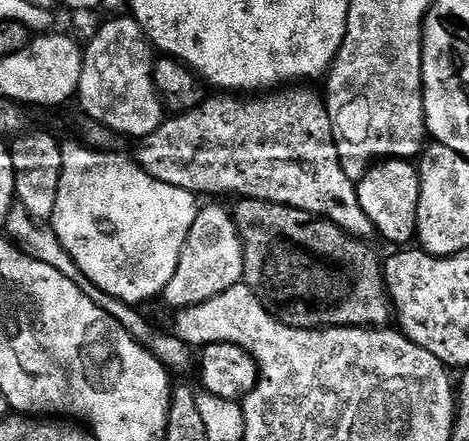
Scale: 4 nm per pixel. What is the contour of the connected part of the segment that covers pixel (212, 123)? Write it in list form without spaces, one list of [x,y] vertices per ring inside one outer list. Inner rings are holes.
[[[282,86],[277,90],[267,91],[265,94],[255,95],[253,98],[239,98],[234,94],[214,94],[214,97],[203,99],[199,108],[193,108],[190,112],[171,115],[163,119],[162,124],[152,135],[145,137],[138,148],[136,163],[143,168],[152,178],[160,182],[168,182],[168,186],[176,186],[180,190],[188,190],[195,194],[210,196],[206,198],[222,198],[218,196],[230,196],[229,198],[245,198],[247,200],[267,200],[273,204],[292,206],[296,210],[310,212],[314,216],[323,216],[325,220],[331,220],[340,230],[344,230],[349,236],[370,238],[375,235],[374,227],[368,222],[368,216],[360,210],[358,202],[358,189],[355,181],[348,178],[348,174],[342,168],[342,161],[338,158],[338,152],[334,149],[334,136],[330,132],[330,120],[326,117],[326,106],[321,95],[313,92],[310,86]]]

